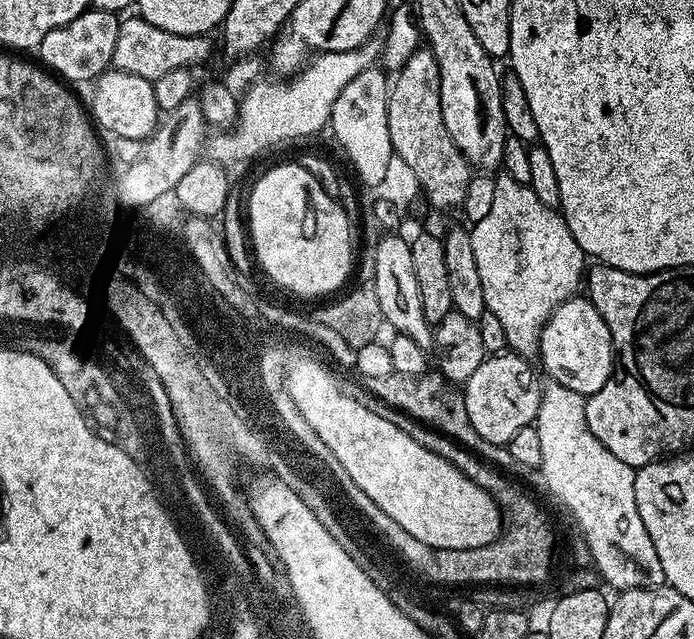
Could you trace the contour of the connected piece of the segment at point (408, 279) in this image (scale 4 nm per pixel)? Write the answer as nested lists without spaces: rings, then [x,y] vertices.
[[[384,234],[376,244],[375,269],[372,278],[374,290],[377,291],[381,312],[384,315],[387,327],[396,328],[399,335],[406,338],[414,338],[418,346],[428,350],[432,348],[433,325],[428,323],[426,314],[422,314],[422,294],[418,294],[418,278],[414,278],[414,258],[412,257],[412,246],[407,239],[396,236],[400,234]]]

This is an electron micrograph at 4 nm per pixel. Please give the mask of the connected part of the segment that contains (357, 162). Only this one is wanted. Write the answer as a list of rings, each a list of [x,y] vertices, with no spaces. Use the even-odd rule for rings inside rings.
[[[373,66],[358,74],[358,78],[354,78],[354,82],[338,94],[338,102],[334,102],[330,132],[336,135],[341,150],[348,155],[353,170],[360,175],[359,183],[366,187],[378,186],[385,177],[389,161],[394,157],[388,125],[389,87],[389,77],[379,67]]]

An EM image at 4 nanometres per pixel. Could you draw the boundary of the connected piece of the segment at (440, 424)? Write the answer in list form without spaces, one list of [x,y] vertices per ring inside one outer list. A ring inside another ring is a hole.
[[[426,371],[421,376],[393,374],[386,378],[374,378],[367,381],[366,388],[372,395],[379,398],[381,405],[397,408],[399,412],[404,412],[414,417],[415,420],[419,420],[420,423],[428,425],[429,428],[441,432],[444,436],[455,440],[456,443],[464,445],[475,456],[480,456],[501,472],[512,474],[517,471],[510,450],[505,445],[486,442],[486,438],[482,438],[478,430],[470,426],[470,414],[466,414],[466,402],[463,395],[435,371]]]

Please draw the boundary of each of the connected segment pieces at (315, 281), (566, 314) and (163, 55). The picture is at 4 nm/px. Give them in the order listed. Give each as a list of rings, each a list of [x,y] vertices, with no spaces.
[[[303,163],[301,164],[276,164],[269,172],[264,172],[256,180],[256,185],[252,188],[252,193],[248,196],[248,232],[252,235],[252,248],[256,251],[256,260],[260,263],[260,268],[277,284],[280,288],[285,288],[288,292],[293,292],[296,296],[328,296],[331,292],[336,292],[348,280],[348,275],[354,272],[354,254],[352,258],[352,228],[348,225],[348,212],[336,201],[337,197],[328,192],[310,174],[310,170]]]
[[[577,294],[550,314],[542,330],[538,360],[544,363],[549,381],[566,386],[586,398],[606,386],[614,367],[612,339],[610,330],[606,330],[606,322],[602,322],[602,314],[594,310],[591,300]]]
[[[133,18],[121,19],[118,30],[118,43],[114,45],[112,68],[126,74],[138,74],[138,78],[157,80],[162,74],[170,74],[170,70],[187,68],[196,70],[199,64],[204,64],[212,56],[211,35],[183,36],[170,34],[170,30],[158,30],[158,26],[150,26],[150,22]]]

